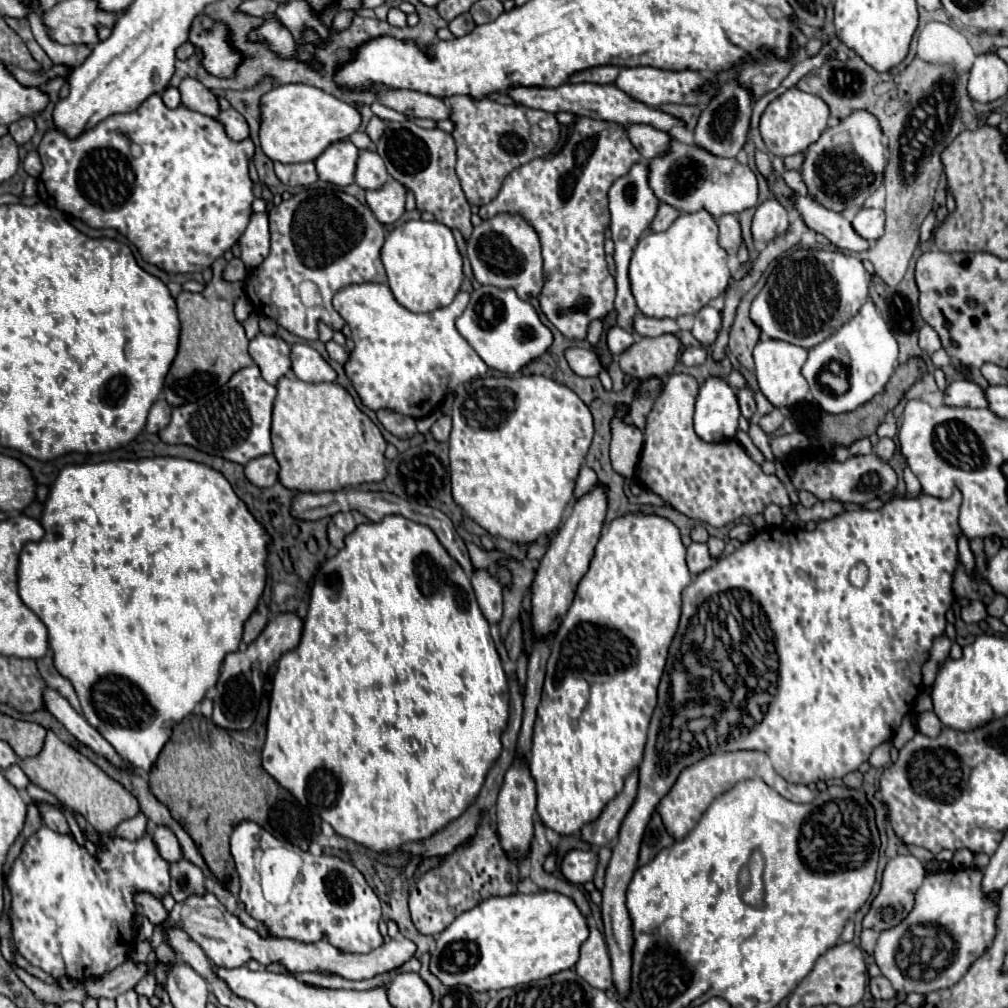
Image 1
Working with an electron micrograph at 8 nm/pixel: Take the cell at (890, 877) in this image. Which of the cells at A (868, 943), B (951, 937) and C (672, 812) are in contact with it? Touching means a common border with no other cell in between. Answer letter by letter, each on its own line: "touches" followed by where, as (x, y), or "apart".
A: touches (872, 929)
B: touches (910, 910)
C: apart

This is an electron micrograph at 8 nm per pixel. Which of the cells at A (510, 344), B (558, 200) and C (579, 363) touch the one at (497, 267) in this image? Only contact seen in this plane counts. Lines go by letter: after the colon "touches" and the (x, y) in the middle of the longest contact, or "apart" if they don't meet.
A: touches (506, 288)
B: touches (537, 236)
C: apart

